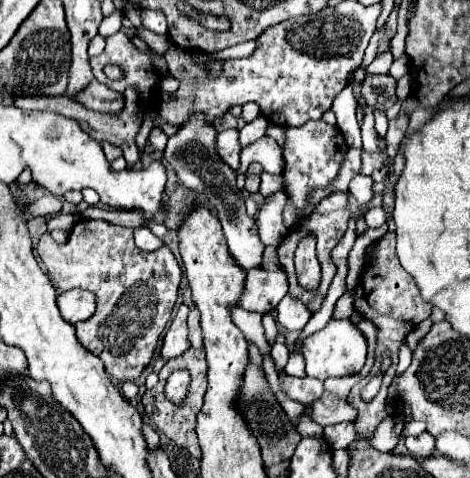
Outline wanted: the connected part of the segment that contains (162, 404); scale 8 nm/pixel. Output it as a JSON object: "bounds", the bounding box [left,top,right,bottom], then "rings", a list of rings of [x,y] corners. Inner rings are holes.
{"bounds":[141,349,207,459],"rings":[[[187,349],[183,355],[167,361],[163,365],[163,369],[159,371],[159,381],[153,389],[145,391],[143,397],[141,397],[141,403],[145,407],[145,415],[151,419],[153,427],[163,433],[165,437],[169,437],[177,447],[183,447],[191,453],[191,457],[195,459],[201,459],[201,449],[199,449],[199,443],[197,443],[197,435],[195,435],[195,419],[197,419],[197,413],[201,411],[203,405],[203,397],[205,397],[205,391],[207,391],[207,359],[205,359],[205,350],[201,349]],[[177,369],[187,369],[189,375],[191,375],[191,381],[187,385],[187,396],[181,403],[173,403],[165,397],[165,383],[167,383],[167,377],[177,371]]]}

